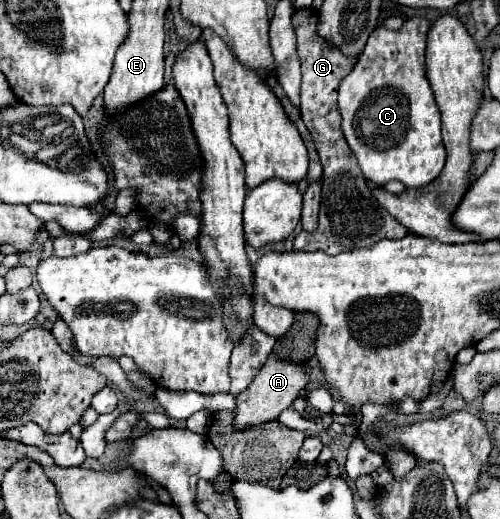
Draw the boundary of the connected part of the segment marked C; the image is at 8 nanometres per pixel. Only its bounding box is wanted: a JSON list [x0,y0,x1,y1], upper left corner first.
[338,18,446,188]

